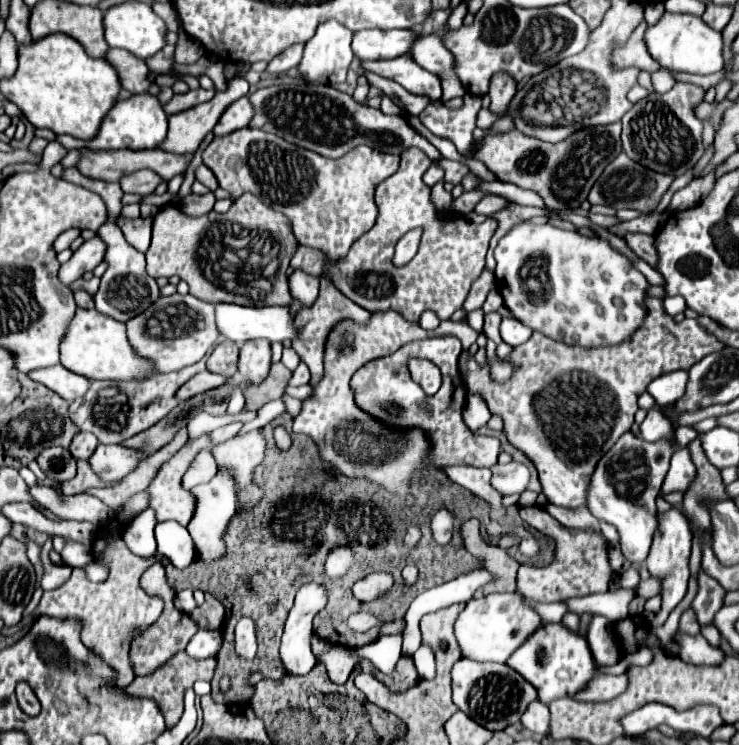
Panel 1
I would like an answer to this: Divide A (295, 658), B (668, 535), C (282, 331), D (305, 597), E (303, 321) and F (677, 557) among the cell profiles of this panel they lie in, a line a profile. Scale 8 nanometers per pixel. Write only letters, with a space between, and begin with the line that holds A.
A D
B F
C
E

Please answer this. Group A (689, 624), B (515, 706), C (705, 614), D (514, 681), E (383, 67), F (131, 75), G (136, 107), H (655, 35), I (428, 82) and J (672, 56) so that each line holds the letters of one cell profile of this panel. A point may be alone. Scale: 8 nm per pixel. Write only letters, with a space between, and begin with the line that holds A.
A
B D
C
E I
F
G
H J

